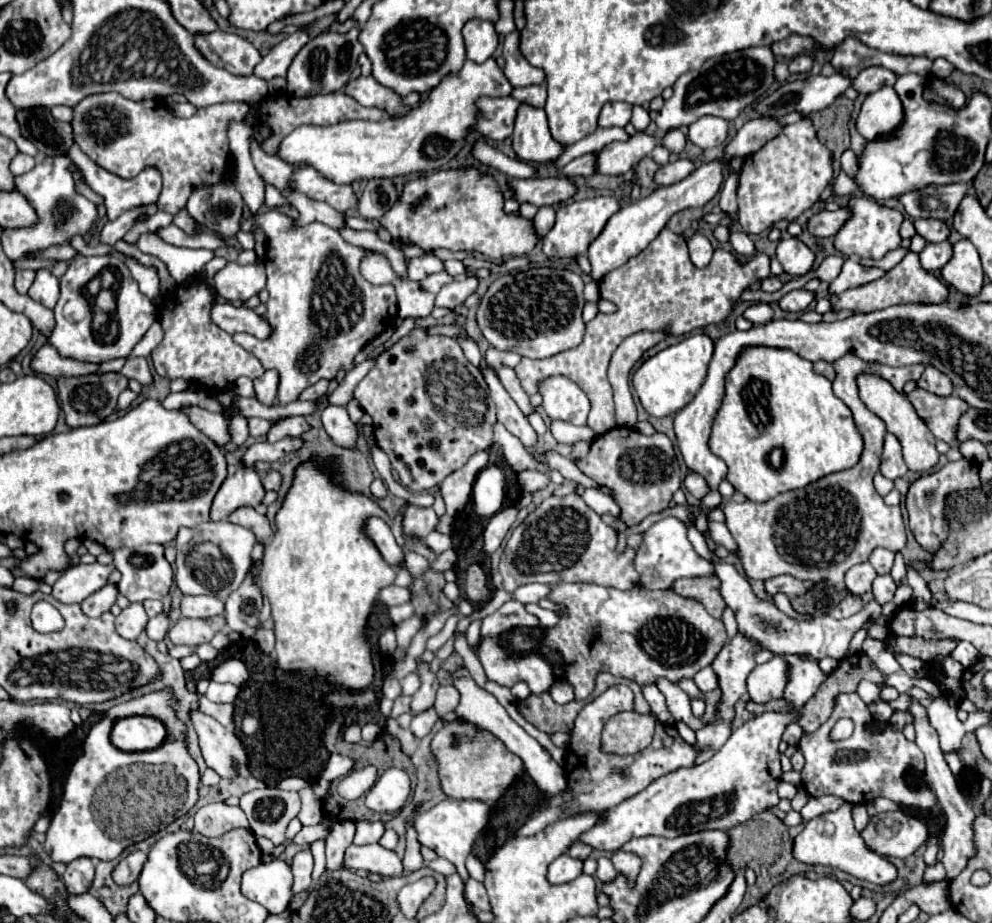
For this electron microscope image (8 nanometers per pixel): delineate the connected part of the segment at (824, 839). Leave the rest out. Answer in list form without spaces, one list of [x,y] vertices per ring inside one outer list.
[[[845,803],[837,811],[831,811],[831,813],[811,819],[805,825],[805,829],[795,837],[793,855],[803,863],[831,865],[831,867],[837,867],[857,879],[863,879],[867,883],[881,885],[881,887],[891,885],[897,879],[897,867],[891,861],[887,861],[885,857],[869,851],[865,847],[863,839],[859,835],[855,835],[853,819],[851,819],[851,803]]]

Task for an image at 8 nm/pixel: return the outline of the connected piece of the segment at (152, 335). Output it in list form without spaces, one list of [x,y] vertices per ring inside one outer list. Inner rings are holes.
[[[155,321],[155,323],[151,325],[151,329],[147,331],[145,339],[133,349],[131,357],[149,357],[149,353],[161,343],[161,339],[163,339],[163,329],[161,329],[161,323]]]

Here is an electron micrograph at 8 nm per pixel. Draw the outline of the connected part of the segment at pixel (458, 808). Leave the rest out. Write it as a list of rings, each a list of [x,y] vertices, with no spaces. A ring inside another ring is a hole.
[[[445,799],[441,801],[439,805],[419,813],[413,821],[413,827],[417,831],[417,839],[421,845],[433,849],[439,857],[451,861],[459,875],[467,881],[467,873],[465,873],[465,859],[477,839],[477,835],[481,833],[481,829],[487,825],[487,819],[489,819],[489,813],[491,813],[491,807],[483,801],[473,801],[473,799],[467,799],[467,801],[453,801],[453,799]]]

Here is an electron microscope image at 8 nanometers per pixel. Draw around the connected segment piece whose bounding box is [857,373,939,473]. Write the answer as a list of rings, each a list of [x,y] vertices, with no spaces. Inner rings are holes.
[[[861,375],[859,377],[859,395],[861,395],[861,401],[875,413],[879,415],[885,425],[887,425],[887,431],[893,433],[901,447],[903,447],[903,461],[905,465],[911,469],[911,471],[929,471],[933,469],[937,463],[939,463],[939,453],[935,449],[935,437],[931,435],[931,431],[927,429],[927,425],[919,419],[919,415],[915,413],[915,409],[911,407],[911,403],[907,401],[907,397],[903,393],[897,393],[885,379],[877,377],[877,375]]]

